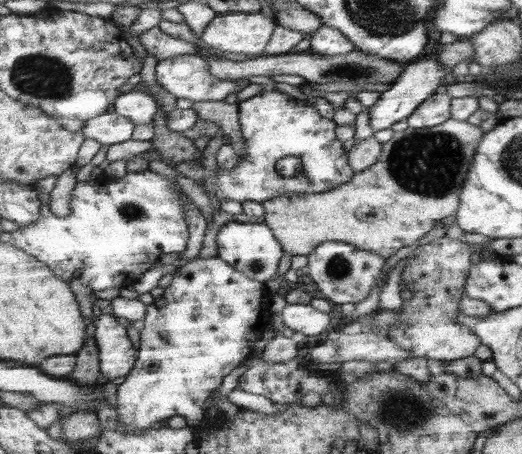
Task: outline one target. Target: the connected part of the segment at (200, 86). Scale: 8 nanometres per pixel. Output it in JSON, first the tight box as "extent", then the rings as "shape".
{"extent":[156,54,250,103],"shape":[[[206,54],[202,56],[183,55],[163,59],[163,61],[157,63],[156,75],[157,82],[169,93],[175,95],[175,98],[187,99],[193,103],[212,100],[222,101],[236,91],[245,89],[250,84],[248,80],[243,81],[243,79],[241,81],[229,81],[229,79],[213,77],[213,73],[209,71],[209,60]]]}

